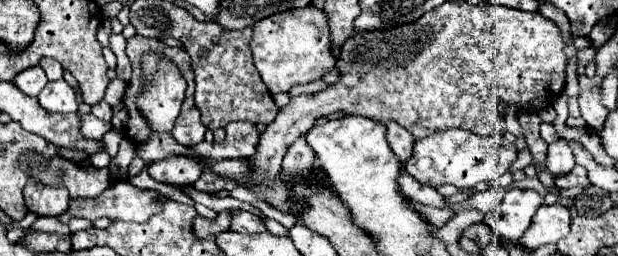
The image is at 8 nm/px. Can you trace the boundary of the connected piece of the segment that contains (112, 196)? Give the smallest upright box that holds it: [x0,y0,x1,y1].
[58,181,168,223]

